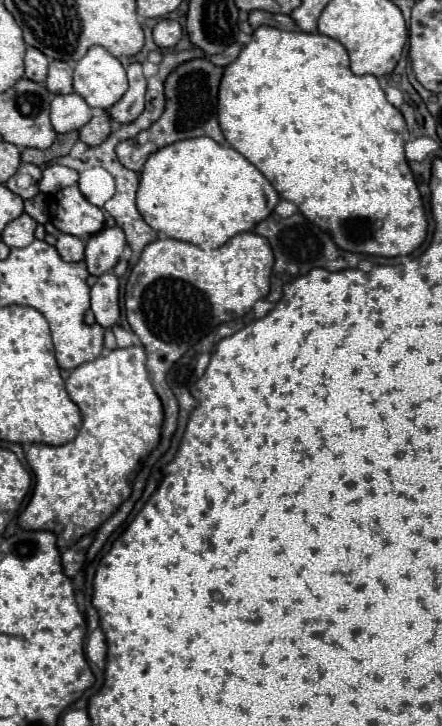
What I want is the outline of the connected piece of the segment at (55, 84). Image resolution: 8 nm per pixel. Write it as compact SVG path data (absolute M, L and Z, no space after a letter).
M54 60L48 68L46 88L52 94L70 94L72 92L72 66L62 60Z

